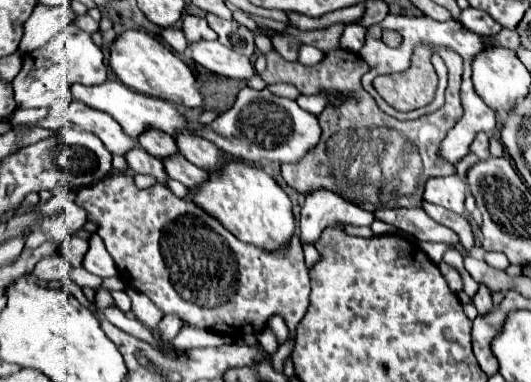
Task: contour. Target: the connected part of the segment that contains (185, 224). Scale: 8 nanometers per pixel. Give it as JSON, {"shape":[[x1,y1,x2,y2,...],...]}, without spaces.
{"shape":[[113,172,113,176,109,174,101,182,81,188,75,202,87,212,87,222,97,226,95,232,103,238,123,282,137,292,143,292,163,314,179,316,187,328,213,330,233,338,245,334,257,336,265,330,267,320,273,314,281,314,293,334,297,322,305,316,311,286,297,234,279,250,267,252,259,246,241,242,223,228,219,220,203,212,191,200,177,198,167,186,153,184,151,188,137,188,133,176,125,172]]}

